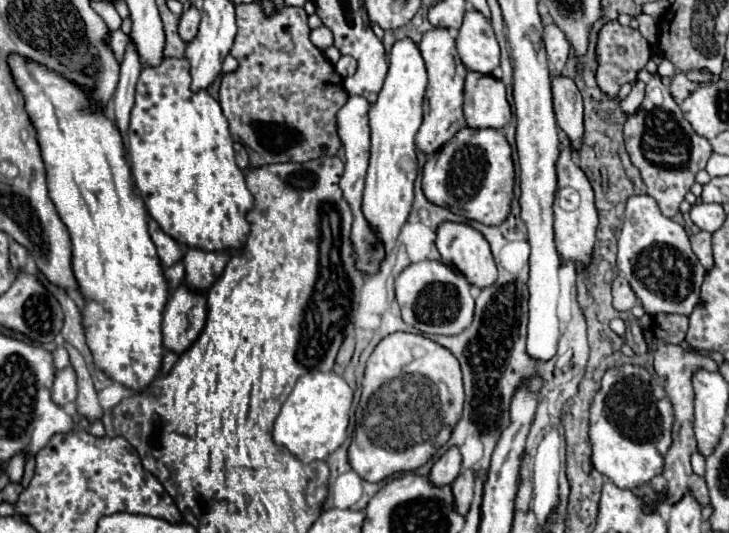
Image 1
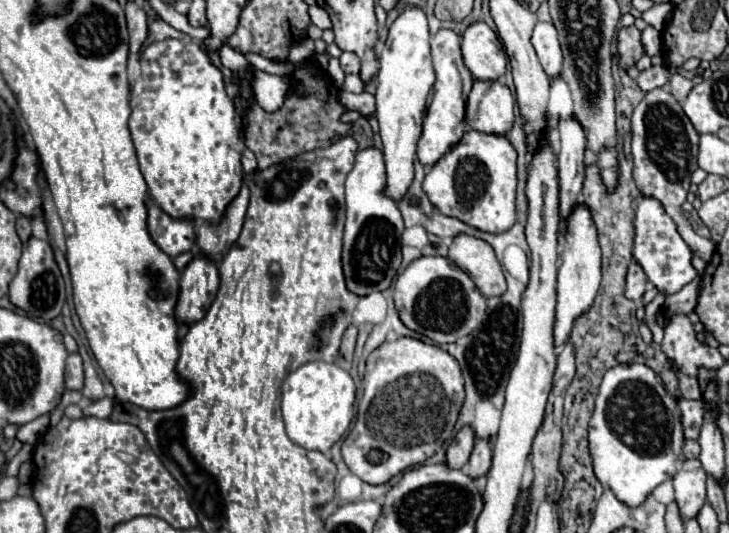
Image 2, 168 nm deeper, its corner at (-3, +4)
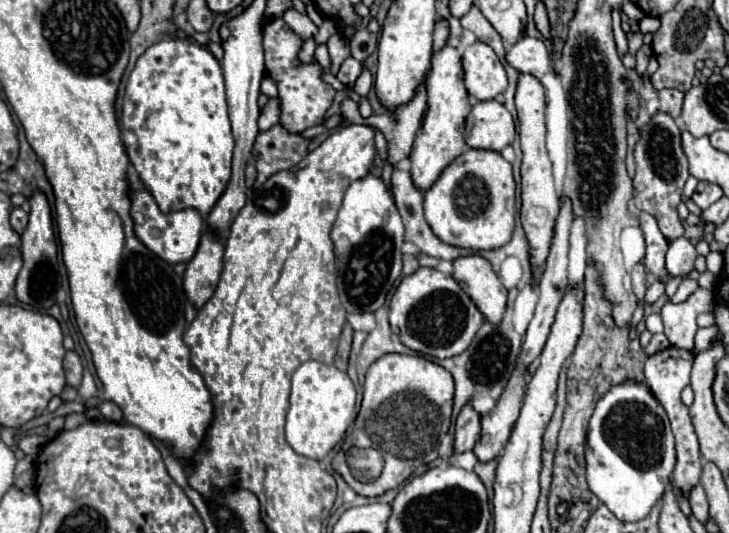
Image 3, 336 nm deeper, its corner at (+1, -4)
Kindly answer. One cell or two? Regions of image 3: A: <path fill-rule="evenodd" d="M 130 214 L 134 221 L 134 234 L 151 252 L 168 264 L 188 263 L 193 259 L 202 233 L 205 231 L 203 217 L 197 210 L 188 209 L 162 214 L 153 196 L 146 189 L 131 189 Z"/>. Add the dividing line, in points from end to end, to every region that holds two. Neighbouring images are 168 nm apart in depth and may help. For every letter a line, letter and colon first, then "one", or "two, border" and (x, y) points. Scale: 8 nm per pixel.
A: one

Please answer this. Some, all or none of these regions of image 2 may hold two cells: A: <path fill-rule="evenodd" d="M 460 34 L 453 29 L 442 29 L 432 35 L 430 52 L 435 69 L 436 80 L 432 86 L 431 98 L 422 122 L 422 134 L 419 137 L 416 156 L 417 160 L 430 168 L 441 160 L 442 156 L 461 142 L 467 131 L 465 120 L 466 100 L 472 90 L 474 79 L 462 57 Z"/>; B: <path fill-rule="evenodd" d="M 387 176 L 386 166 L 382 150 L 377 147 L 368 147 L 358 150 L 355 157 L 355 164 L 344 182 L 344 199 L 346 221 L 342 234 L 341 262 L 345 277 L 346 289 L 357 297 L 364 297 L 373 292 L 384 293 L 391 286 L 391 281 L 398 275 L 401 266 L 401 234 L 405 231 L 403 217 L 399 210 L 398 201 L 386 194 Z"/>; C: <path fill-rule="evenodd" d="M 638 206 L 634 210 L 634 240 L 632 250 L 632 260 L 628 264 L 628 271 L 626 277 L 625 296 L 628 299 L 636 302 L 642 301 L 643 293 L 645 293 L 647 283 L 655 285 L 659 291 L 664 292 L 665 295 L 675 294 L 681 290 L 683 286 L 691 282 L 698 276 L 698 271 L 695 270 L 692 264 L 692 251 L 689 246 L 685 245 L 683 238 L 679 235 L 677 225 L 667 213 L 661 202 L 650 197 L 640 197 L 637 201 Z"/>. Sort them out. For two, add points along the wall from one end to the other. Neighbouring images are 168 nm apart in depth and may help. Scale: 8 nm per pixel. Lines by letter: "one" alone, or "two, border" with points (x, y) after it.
A: one
B: one
C: two, border (632, 259), (639, 264), (649, 281)

